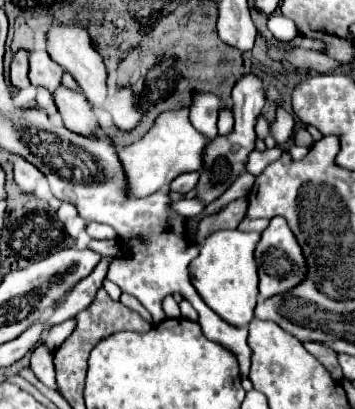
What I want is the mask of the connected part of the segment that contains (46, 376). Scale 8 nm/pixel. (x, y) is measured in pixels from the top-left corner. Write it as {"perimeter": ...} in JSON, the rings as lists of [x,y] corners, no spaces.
{"perimeter":[[[39,344],[33,354],[31,354],[31,370],[33,374],[49,388],[55,388],[55,378],[53,378],[53,360],[51,360],[51,352],[45,344]]]}

